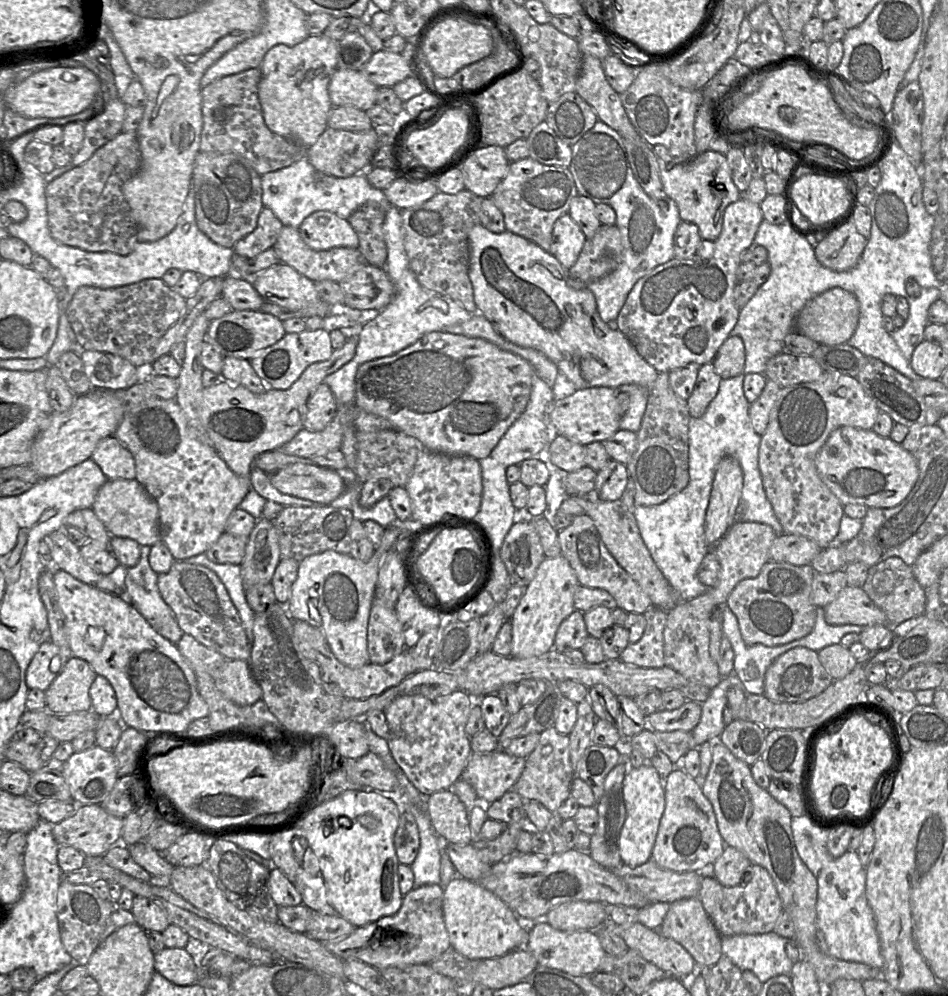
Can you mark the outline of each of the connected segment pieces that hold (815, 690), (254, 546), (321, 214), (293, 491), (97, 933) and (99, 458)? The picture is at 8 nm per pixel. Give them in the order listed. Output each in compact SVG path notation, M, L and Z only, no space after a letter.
M795 647L776 658L767 669L764 696L779 703L803 702L823 692L833 681L833 677L821 664L818 652L805 647Z
M260 518L248 537L241 563L244 590L254 585L271 583L281 558L276 528L271 520Z
M316 211L298 228L304 243L315 251L358 248L359 240L348 220L329 211Z
M295 463L268 474L281 493L314 502L330 503L345 489L337 471L316 464Z
M61 882L57 891L56 915L61 942L77 966L86 966L94 951L113 932L135 923L131 910L123 910L117 901L102 899L89 884Z
M114 435L105 437L97 444L91 459L110 480L136 478L134 457Z

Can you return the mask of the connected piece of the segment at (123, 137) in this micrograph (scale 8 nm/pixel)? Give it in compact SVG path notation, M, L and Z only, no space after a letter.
M136 131L120 132L97 149L83 164L60 175L45 188L48 226L58 242L90 252L113 252L122 256L133 252L137 225L122 192L126 181L141 166Z

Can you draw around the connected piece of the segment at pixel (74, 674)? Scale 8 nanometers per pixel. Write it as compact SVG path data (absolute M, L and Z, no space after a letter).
M71 655L60 674L45 690L46 710L66 714L90 711L89 690L96 676L88 662Z

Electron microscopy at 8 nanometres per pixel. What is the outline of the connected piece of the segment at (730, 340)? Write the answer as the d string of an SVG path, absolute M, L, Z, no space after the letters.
M729 335L713 360L715 372L722 378L735 377L744 371L746 353L742 338Z

